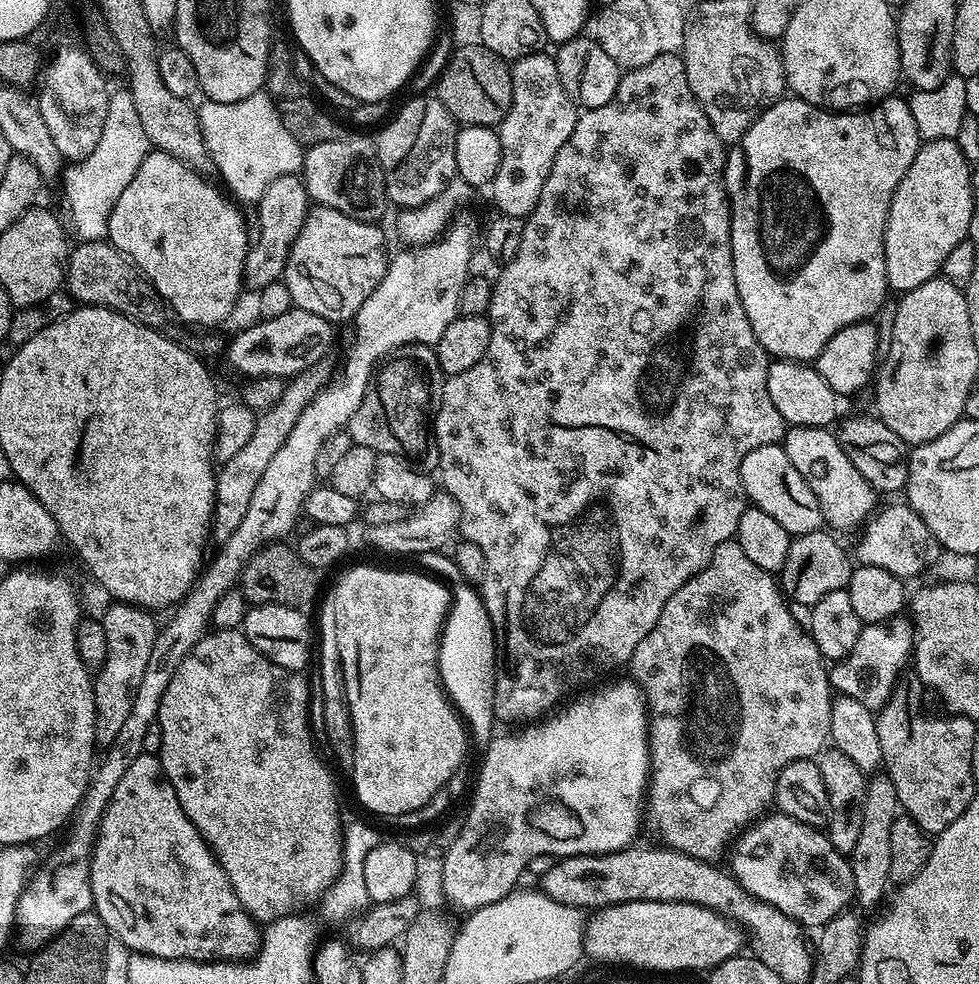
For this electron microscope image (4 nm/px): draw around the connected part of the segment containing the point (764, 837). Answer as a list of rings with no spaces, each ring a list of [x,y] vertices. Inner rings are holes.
[[[779,810],[773,813],[773,816],[761,815],[736,837],[730,848],[731,876],[754,894],[754,898],[782,910],[782,914],[792,917],[801,926],[822,926],[853,903],[852,865],[841,852],[834,850],[820,828],[811,828],[806,822],[798,822],[798,818],[790,818]]]

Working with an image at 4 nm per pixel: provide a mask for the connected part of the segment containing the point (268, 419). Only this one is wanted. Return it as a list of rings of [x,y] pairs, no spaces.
[[[325,358],[318,361],[314,366],[310,366],[305,372],[299,372],[297,376],[291,377],[284,385],[282,398],[274,406],[263,409],[257,415],[254,435],[250,442],[230,462],[219,465],[216,474],[216,489],[214,490],[214,510],[212,511],[211,539],[222,542],[238,530],[242,523],[242,517],[246,514],[246,509],[250,507],[250,497],[254,495],[254,486],[262,478],[266,471],[266,466],[270,463],[270,458],[278,454],[278,446],[286,442],[286,434],[294,430],[294,422],[298,422],[298,414],[307,406],[321,390],[328,385],[328,381],[334,375],[334,364],[331,359]]]

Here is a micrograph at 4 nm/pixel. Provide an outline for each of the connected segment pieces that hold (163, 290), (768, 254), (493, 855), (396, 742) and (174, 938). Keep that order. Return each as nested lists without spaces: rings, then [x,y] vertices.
[[[149,151],[142,166],[138,166],[138,174],[134,174],[134,178],[130,178],[130,186],[126,186],[126,190],[122,190],[118,202],[114,202],[114,210],[110,214],[110,222],[108,223],[107,239],[113,248],[117,248],[123,256],[128,257],[144,273],[147,280],[154,286],[156,295],[168,305],[171,315],[175,319],[177,316],[184,324],[193,324],[196,328],[212,330],[215,329],[212,328],[215,324],[222,323],[235,310],[236,303],[240,300],[240,292],[242,293],[244,288],[244,263],[250,247],[250,232],[248,236],[248,228],[244,225],[244,216],[231,204],[233,201],[223,191],[220,193],[210,181],[203,180],[200,176],[203,175],[197,169],[188,167],[181,160],[166,152]]]
[[[893,94],[887,100],[863,110],[829,110],[799,98],[782,98],[762,112],[743,138],[727,153],[724,190],[728,194],[728,206],[732,209],[730,242],[734,258],[734,282],[738,286],[738,298],[742,298],[742,310],[746,310],[746,318],[750,318],[750,326],[769,357],[797,362],[815,361],[816,355],[824,349],[826,342],[830,342],[830,338],[834,338],[834,334],[838,334],[838,330],[846,330],[846,326],[854,326],[863,320],[871,321],[889,299],[884,235],[890,202],[894,198],[894,190],[898,190],[898,182],[902,182],[906,170],[910,170],[910,162],[914,162],[914,154],[918,154],[922,143],[909,101],[904,98],[899,100],[898,97]]]
[[[608,684],[597,692],[588,692],[581,700],[576,700],[565,712],[557,711],[539,722],[529,723],[519,730],[512,730],[509,736],[493,735],[488,746],[483,749],[484,761],[480,764],[480,777],[476,780],[476,793],[472,796],[472,805],[468,808],[468,817],[464,825],[456,832],[452,845],[444,852],[444,865],[440,868],[440,888],[444,896],[461,914],[475,912],[490,902],[498,902],[508,896],[517,887],[520,875],[524,876],[528,863],[539,855],[552,855],[555,858],[566,856],[601,856],[607,852],[618,852],[633,843],[632,840],[642,828],[642,809],[646,804],[646,789],[650,769],[648,767],[648,706],[640,685]]]
[[[364,564],[361,568],[352,568],[344,572],[336,580],[336,587],[332,592],[335,603],[335,633],[338,634],[338,654],[340,655],[341,674],[344,679],[344,699],[347,700],[349,717],[352,720],[352,788],[356,791],[356,800],[364,808],[377,812],[380,816],[391,818],[406,814],[408,811],[418,810],[434,798],[438,790],[451,785],[452,775],[460,768],[464,755],[470,749],[470,736],[466,731],[466,724],[458,715],[456,708],[441,684],[439,654],[441,629],[445,624],[445,617],[449,612],[450,588],[447,584],[439,584],[432,576],[423,576],[420,572],[395,572],[392,568],[371,568]]]
[[[142,755],[130,762],[130,770],[118,778],[118,786],[114,786],[114,794],[106,806],[100,819],[100,827],[96,829],[96,843],[92,845],[92,859],[88,865],[90,870],[90,886],[92,887],[92,906],[97,916],[106,922],[106,926],[117,938],[128,947],[129,953],[141,952],[154,958],[170,958],[171,960],[227,960],[243,962],[256,955],[260,948],[262,928],[251,914],[238,902],[238,894],[234,894],[234,886],[230,886],[230,878],[226,878],[226,870],[216,861],[216,854],[208,847],[208,843],[198,834],[194,822],[186,818],[182,806],[178,802],[178,794],[174,794],[174,786],[166,778],[160,765],[159,755]]]

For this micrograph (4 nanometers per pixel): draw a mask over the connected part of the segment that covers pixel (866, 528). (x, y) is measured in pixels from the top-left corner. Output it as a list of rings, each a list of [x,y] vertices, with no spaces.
[[[907,503],[888,504],[872,513],[859,533],[860,541],[854,548],[854,556],[860,564],[882,566],[882,570],[890,570],[890,574],[901,578],[920,576],[933,567],[942,551],[940,543],[930,534],[926,522],[918,518],[918,514],[909,508]]]

